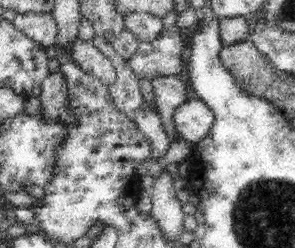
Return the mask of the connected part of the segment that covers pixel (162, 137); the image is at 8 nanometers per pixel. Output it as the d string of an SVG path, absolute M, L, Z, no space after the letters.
M144 102L137 111L131 112L129 117L149 140L149 144L151 144L151 159L159 161L171 142L169 142L169 138L167 138L167 134L163 130L163 122L161 122L158 110L155 112L151 106Z

